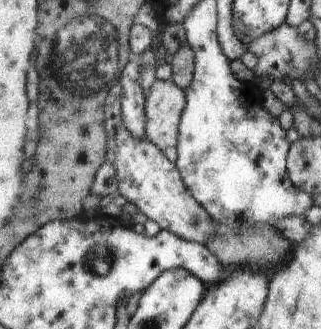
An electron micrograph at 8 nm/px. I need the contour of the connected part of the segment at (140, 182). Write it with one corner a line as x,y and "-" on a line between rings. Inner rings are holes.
120,82
110,88
105,99
106,161
115,167
118,179
117,193
130,203
134,203
140,213
160,225
160,229
171,231
174,235
204,244
213,236
214,221
208,212
190,195
182,181
178,168
146,138
134,137
123,124
121,116
122,88

